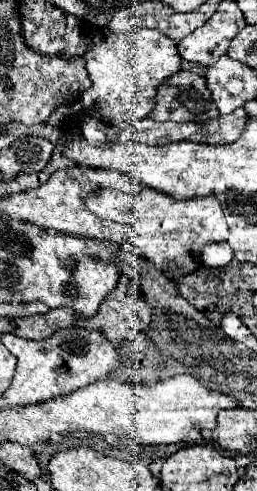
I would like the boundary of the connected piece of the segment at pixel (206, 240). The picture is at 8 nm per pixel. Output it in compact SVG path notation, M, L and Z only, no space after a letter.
M143 187L139 195L125 195L113 189L103 189L103 193L97 193L95 197L91 197L91 201L87 201L87 207L91 207L97 217L107 217L129 229L131 239L125 243L116 243L120 246L118 253L127 251L151 261L155 269L161 271L167 279L177 279L169 271L169 263L175 263L181 277L185 277L203 267L201 251L205 245L227 241L229 236L229 227L215 197L175 201L173 197L147 187Z

